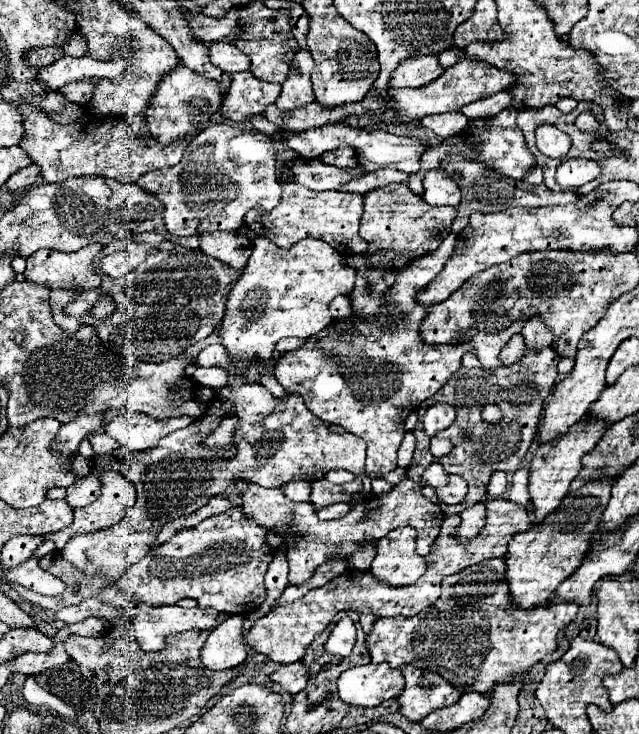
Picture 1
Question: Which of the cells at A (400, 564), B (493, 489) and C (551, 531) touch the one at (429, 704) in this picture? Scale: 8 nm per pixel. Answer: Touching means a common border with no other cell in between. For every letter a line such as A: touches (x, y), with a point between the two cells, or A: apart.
A: apart
B: apart
C: apart

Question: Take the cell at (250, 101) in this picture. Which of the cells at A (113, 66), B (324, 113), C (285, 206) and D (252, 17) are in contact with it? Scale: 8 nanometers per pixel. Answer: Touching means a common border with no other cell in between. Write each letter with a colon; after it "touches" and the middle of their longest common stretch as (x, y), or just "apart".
A: apart
B: touches (267, 107)
C: apart
D: touches (263, 80)

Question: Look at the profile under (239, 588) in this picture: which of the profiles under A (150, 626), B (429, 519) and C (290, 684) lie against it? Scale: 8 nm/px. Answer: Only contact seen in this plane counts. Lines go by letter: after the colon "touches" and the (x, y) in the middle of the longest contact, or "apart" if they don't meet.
A: touches (208, 607)
B: touches (253, 521)
C: apart

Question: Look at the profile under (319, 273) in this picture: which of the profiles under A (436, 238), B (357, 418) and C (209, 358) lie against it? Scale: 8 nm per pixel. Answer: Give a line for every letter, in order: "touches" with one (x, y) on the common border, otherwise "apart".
A: touches (351, 266)
B: touches (319, 331)
C: touches (227, 354)

